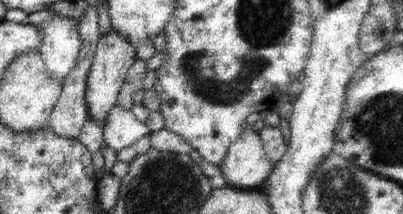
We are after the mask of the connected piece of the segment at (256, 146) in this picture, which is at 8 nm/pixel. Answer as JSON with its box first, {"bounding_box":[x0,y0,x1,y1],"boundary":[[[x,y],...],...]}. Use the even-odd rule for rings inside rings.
{"bounding_box":[219,127,273,190],"boundary":[[[247,127],[241,137],[229,145],[225,159],[219,163],[219,168],[230,187],[260,190],[265,180],[271,175],[273,168],[272,163],[267,159],[260,132],[255,132],[252,127]]]}

